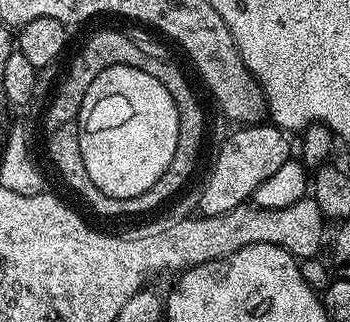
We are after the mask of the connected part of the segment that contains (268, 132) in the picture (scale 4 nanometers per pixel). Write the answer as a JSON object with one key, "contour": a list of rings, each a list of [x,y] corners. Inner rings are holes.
{"contour":[[[260,123],[236,129],[239,130],[220,147],[215,170],[203,189],[199,205],[203,208],[200,210],[204,217],[217,217],[238,205],[247,205],[257,189],[292,156],[288,134],[274,124]]]}

